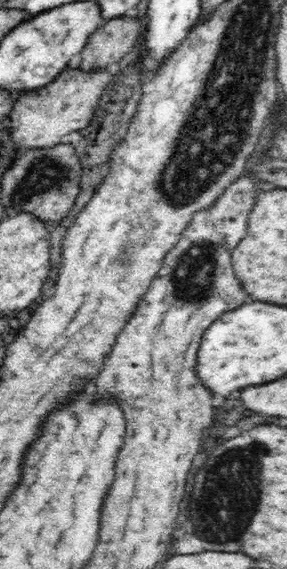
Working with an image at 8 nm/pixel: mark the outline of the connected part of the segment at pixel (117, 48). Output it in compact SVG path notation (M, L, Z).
M135 17L111 18L91 33L75 62L83 69L115 65L133 50L141 30Z

